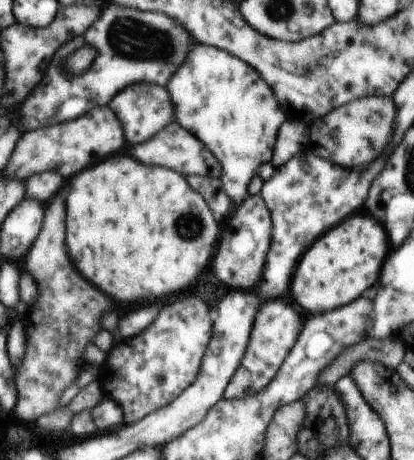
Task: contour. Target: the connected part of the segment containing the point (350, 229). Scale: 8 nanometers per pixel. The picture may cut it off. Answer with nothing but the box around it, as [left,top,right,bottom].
[290,217,388,313]

